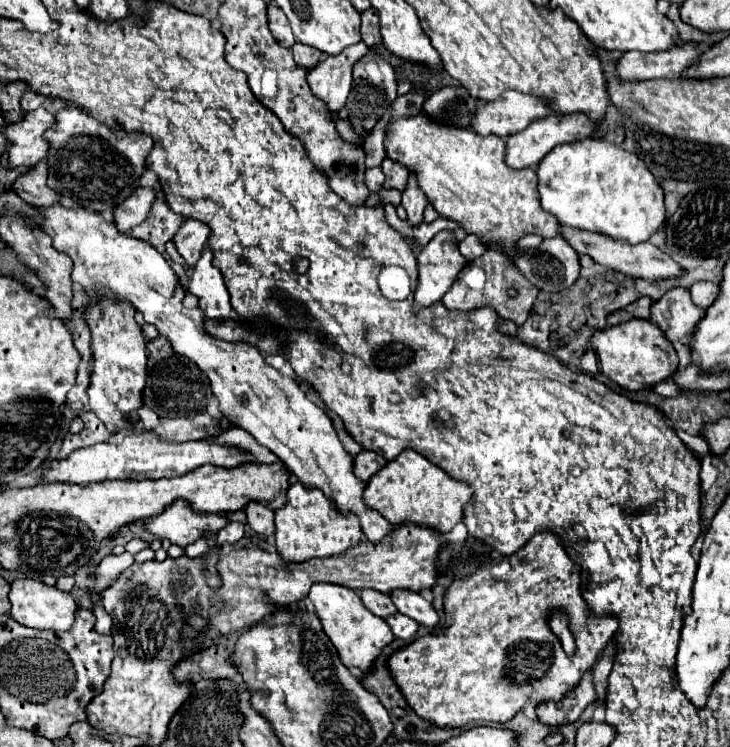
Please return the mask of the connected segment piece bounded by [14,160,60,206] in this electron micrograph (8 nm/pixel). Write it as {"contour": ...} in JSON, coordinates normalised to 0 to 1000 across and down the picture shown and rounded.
{"contour":[[[63,214],[52,217],[41,230],[27,236],[19,244],[19,257],[49,276],[68,276],[68,273],[82,273],[82,265],[77,257],[66,249],[66,222]]]}

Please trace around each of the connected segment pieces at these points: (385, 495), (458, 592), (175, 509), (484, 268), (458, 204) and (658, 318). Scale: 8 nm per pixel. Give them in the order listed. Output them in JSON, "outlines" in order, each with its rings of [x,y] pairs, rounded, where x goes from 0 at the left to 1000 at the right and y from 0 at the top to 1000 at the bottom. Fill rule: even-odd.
{"outlines":[[[[496,602],[485,613],[485,635],[499,645],[507,643],[499,656],[501,675],[529,691],[529,696],[534,696],[534,701],[540,704],[564,699],[573,704],[597,707],[611,715],[633,696],[636,677],[644,672],[647,664],[647,653],[627,643],[619,643],[608,629],[603,629],[567,602],[548,605],[545,613],[534,616],[532,621],[526,610],[507,602]],[[521,627],[523,632],[518,632]]],[[[756,712],[734,715],[718,734],[699,742],[693,752],[699,755],[699,763],[690,774],[677,774],[666,760],[658,760],[658,766],[649,766],[647,771],[622,776],[608,798],[611,835],[605,846],[570,857],[532,881],[534,902],[562,948],[603,975],[633,975],[660,964],[688,969],[715,950],[721,940],[737,945],[742,940],[770,937],[770,932],[792,916],[797,902],[816,889],[822,870],[838,857],[847,841],[847,833],[838,825],[805,825],[803,806],[795,795],[795,760],[775,744],[770,726]],[[773,811],[778,811],[778,825],[784,830],[795,830],[795,846],[808,846],[808,851],[795,851],[786,878],[773,876],[764,854],[751,838],[751,819]]],[[[241,669],[219,691],[203,693],[200,710],[252,734],[271,720],[299,715],[310,701],[312,693],[304,688],[268,688],[258,672]]],[[[666,335],[658,345],[638,353],[638,359],[627,367],[627,375],[622,375],[616,391],[611,391],[605,404],[616,415],[636,415],[636,418],[647,415],[647,412],[671,410],[671,412],[677,412],[682,418],[682,423],[688,423],[693,428],[701,428],[707,436],[712,436],[723,426],[737,391],[740,388],[734,383],[729,383],[712,367],[712,361],[704,356],[704,351],[690,337]],[[699,386],[707,388],[707,396],[696,394]]],[[[573,153],[567,158],[545,158],[526,187],[529,209],[537,214],[545,214],[548,220],[559,222],[573,236],[573,249],[586,262],[589,273],[597,278],[597,284],[608,292],[630,297],[638,311],[652,313],[660,324],[690,324],[693,337],[704,337],[704,324],[718,313],[737,313],[742,319],[759,319],[764,316],[764,295],[753,289],[737,268],[737,236],[732,225],[712,225],[704,228],[693,220],[693,193],[685,182],[655,182],[647,174],[630,174],[616,169],[600,169],[581,153]]],[[[921,386],[893,407],[890,431],[899,434],[921,461],[942,461],[951,434],[964,423],[964,415],[945,402],[940,386]]]]}

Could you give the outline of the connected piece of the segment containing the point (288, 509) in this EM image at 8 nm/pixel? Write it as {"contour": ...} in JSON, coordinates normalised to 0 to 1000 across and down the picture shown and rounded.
{"contour":[[[405,645],[395,653],[392,675],[378,683],[378,712],[375,728],[381,742],[392,752],[419,752],[425,747],[463,744],[496,723],[496,710],[490,691],[463,685],[458,669],[447,667],[436,653],[419,653],[414,645]]]}

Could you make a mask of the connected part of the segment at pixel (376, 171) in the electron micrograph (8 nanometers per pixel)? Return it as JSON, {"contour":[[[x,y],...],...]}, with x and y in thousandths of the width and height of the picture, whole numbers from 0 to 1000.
{"contour":[[[504,225],[501,228],[501,244],[507,257],[518,257],[526,246],[526,230],[521,225]]]}

